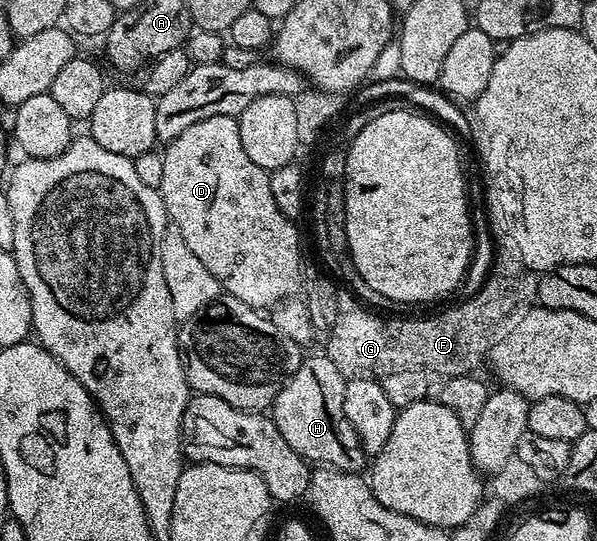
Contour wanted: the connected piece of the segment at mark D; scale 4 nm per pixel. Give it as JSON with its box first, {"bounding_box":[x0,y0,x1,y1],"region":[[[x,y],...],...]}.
{"bounding_box":[158,115,303,311],"region":[[[213,115],[209,119],[201,119],[201,123],[193,123],[193,127],[181,131],[181,135],[166,142],[162,155],[165,159],[165,175],[161,179],[161,187],[158,190],[159,194],[163,196],[163,206],[167,209],[170,224],[179,228],[185,243],[189,243],[189,248],[196,253],[197,259],[201,259],[201,263],[205,263],[209,275],[213,275],[213,279],[217,279],[226,292],[228,289],[234,300],[245,303],[251,309],[267,311],[278,305],[280,301],[294,298],[296,296],[295,288],[299,285],[299,268],[303,265],[303,257],[299,254],[299,229],[295,226],[298,224],[292,218],[284,215],[281,207],[277,207],[277,203],[273,199],[273,191],[269,191],[270,172],[257,167],[257,163],[253,163],[253,159],[249,159],[249,155],[245,155],[245,147],[241,147],[241,131],[238,120],[225,115]]]}

